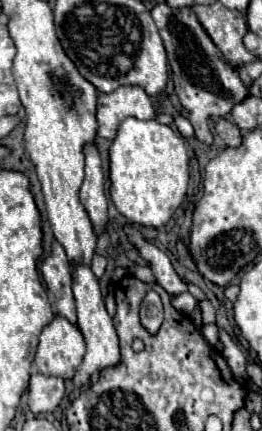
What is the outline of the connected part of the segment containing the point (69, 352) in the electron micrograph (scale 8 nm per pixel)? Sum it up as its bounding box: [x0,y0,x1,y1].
[35,317,85,379]

